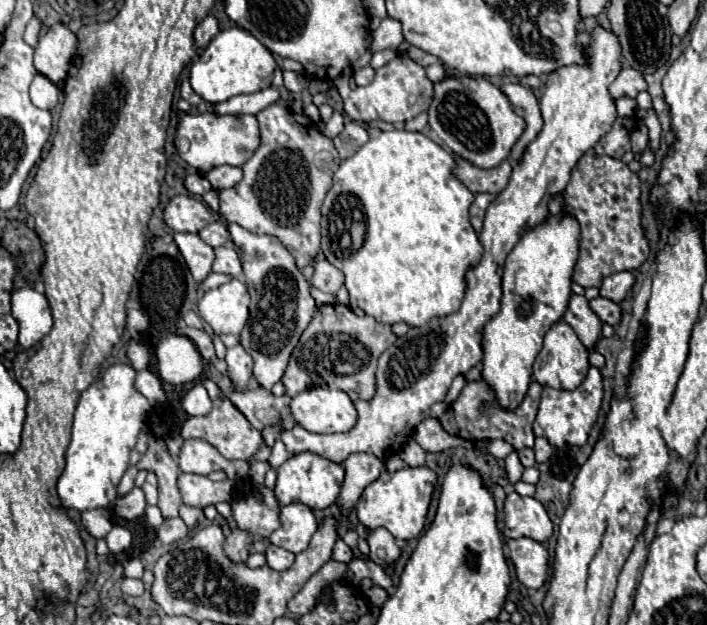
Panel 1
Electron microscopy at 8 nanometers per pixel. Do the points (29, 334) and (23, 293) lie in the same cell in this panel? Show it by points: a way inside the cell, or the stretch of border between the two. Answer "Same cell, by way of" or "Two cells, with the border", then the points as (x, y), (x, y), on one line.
Same cell, by way of (30, 333)

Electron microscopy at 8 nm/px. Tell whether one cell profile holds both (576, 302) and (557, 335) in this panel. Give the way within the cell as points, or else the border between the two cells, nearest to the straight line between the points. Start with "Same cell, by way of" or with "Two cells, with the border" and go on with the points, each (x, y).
Two cells, with the border (562, 319), (574, 329), (582, 344), (590, 351)

